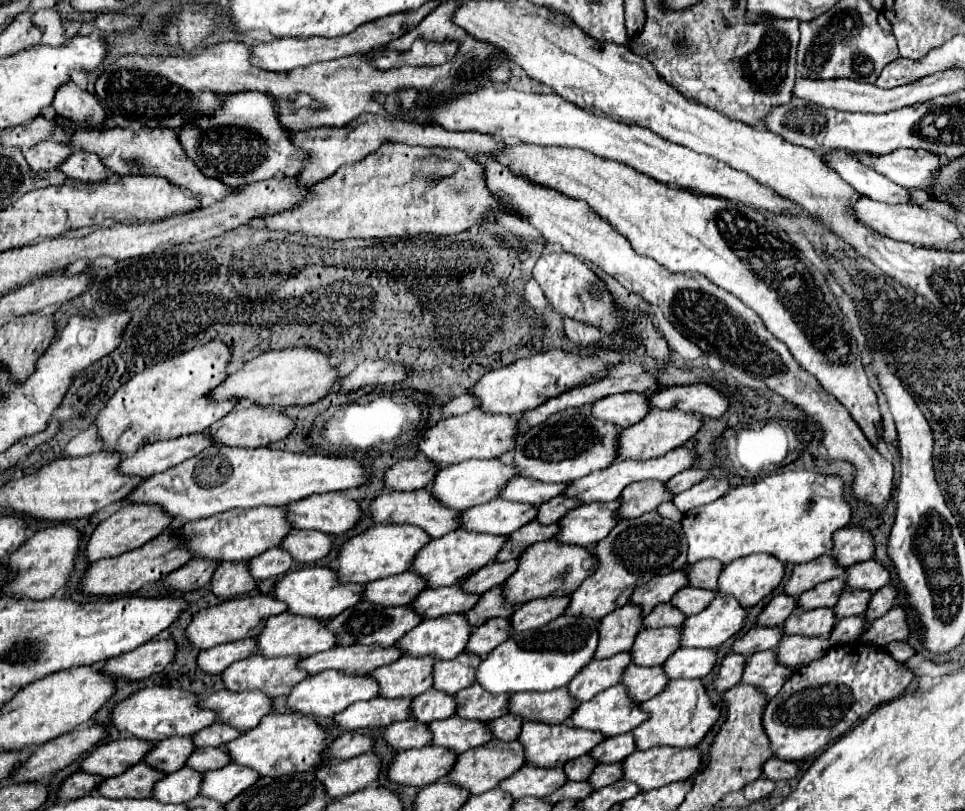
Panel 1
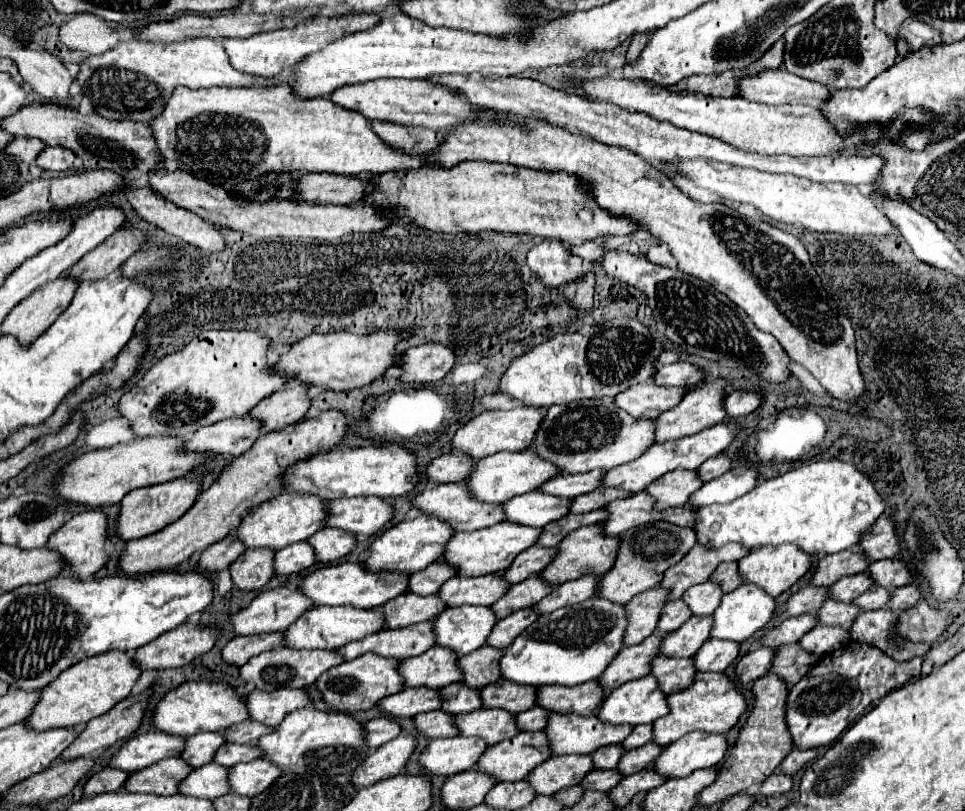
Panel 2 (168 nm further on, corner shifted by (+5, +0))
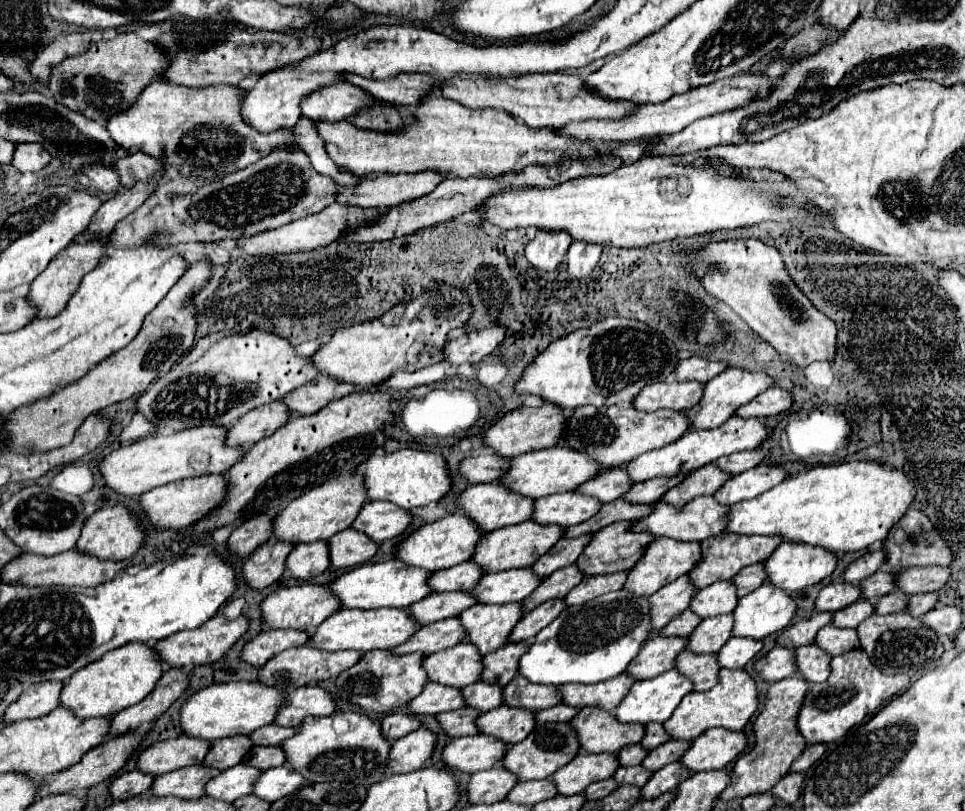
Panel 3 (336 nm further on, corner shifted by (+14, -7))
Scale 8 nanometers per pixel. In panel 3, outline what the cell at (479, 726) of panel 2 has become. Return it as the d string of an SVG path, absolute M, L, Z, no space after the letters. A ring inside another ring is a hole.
M496 707L478 715L476 727L482 735L492 735L506 745L520 743L536 727L534 713L516 711L514 707Z

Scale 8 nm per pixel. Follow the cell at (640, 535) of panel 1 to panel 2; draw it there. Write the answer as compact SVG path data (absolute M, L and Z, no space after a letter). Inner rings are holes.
M653 522L623 532L619 558L615 566L601 576L597 596L609 598L617 604L627 604L639 592L659 586L665 570L677 564L693 546L695 546L695 532L691 528L681 528L669 522Z

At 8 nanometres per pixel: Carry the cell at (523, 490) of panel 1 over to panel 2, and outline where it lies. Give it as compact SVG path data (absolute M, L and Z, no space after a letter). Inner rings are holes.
M591 470L591 472L583 472L583 474L561 474L549 482L545 482L539 490L541 492L549 492L553 496L567 496L567 498L575 498L581 494L587 494L595 488L599 488L599 480L603 480L603 476L607 474L607 470Z

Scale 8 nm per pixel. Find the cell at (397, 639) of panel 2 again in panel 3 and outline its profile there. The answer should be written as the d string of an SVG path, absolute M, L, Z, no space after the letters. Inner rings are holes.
M442 619L438 623L420 627L406 643L392 647L390 651L396 655L408 655L408 653L416 653L416 651L430 655L440 649L454 647L460 641L464 641L464 631L462 631L462 625L458 623L458 619Z

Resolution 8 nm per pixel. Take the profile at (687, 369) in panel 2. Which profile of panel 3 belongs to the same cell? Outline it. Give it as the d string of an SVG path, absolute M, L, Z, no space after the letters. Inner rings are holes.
M690 357L690 359L684 359L684 361L678 363L678 367L674 369L674 377L680 383L684 383L684 381L706 383L724 369L726 369L726 365L720 363L720 361L708 361L708 359L702 359L702 357Z

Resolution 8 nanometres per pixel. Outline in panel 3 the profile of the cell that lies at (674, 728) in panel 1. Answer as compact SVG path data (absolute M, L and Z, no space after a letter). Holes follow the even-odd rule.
M720 669L718 683L704 693L688 693L672 717L664 721L664 731L670 735L670 739L684 739L692 741L696 735L710 727L722 727L730 731L742 731L742 727L748 723L748 719L756 711L756 685L750 679L748 673L742 669Z

